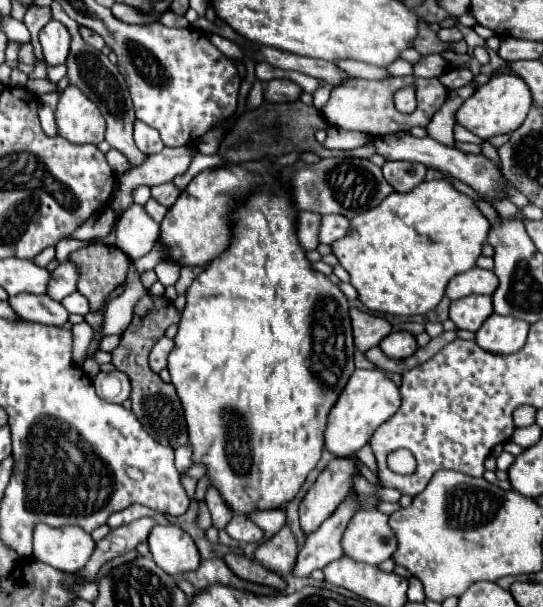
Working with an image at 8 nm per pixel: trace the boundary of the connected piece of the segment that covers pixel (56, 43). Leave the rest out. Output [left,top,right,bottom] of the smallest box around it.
[40,21,72,65]

